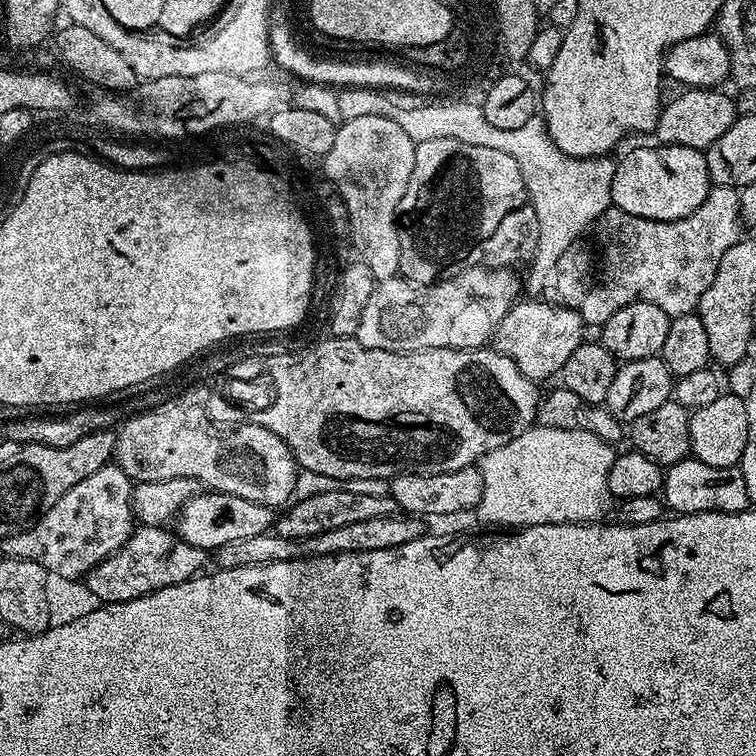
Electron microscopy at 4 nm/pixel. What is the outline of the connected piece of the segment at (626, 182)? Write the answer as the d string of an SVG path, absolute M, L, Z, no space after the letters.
M673 144L655 147L636 148L616 160L612 183L613 205L626 210L626 214L662 222L694 214L694 210L698 210L702 202L706 202L708 192L714 186L704 152L698 148Z

